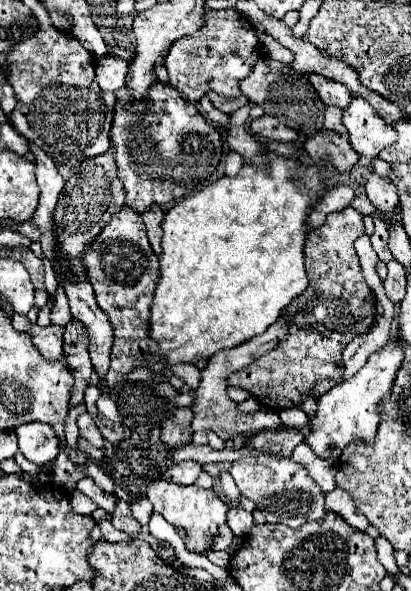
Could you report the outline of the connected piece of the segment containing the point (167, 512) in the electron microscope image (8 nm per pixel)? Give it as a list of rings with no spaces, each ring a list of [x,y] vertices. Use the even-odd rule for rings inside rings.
[[[156,480],[154,484],[148,486],[148,494],[146,494],[154,506],[154,512],[158,512],[160,516],[164,516],[164,520],[168,520],[174,528],[184,530],[186,538],[186,550],[194,552],[194,554],[206,554],[212,548],[214,536],[218,534],[218,526],[226,524],[226,512],[228,506],[216,496],[216,492],[212,488],[204,490],[198,486],[180,486],[174,482],[166,482],[166,480]]]

